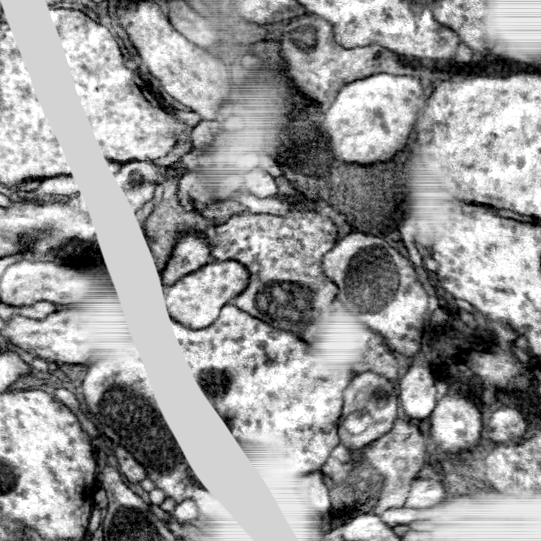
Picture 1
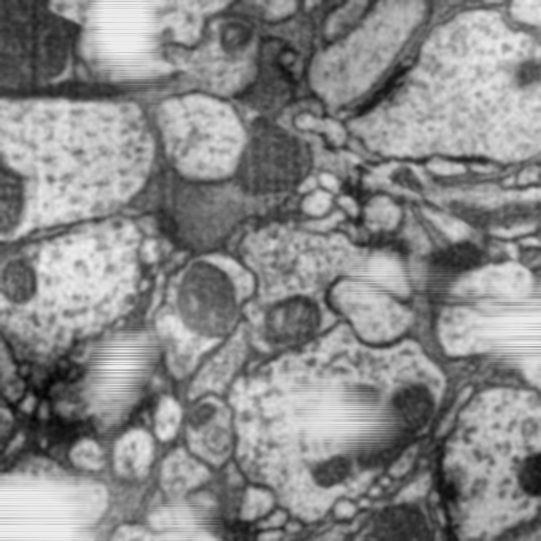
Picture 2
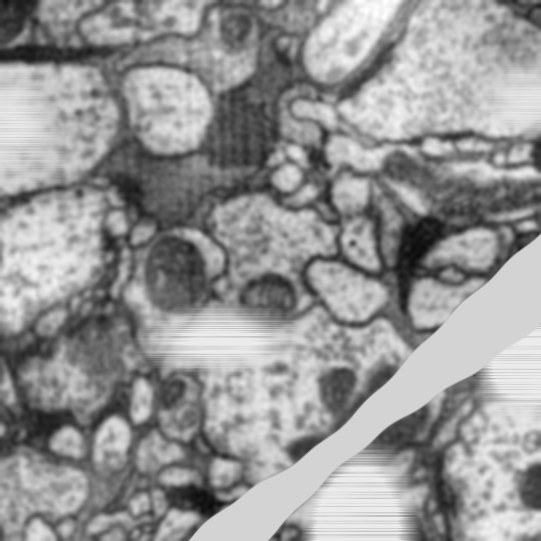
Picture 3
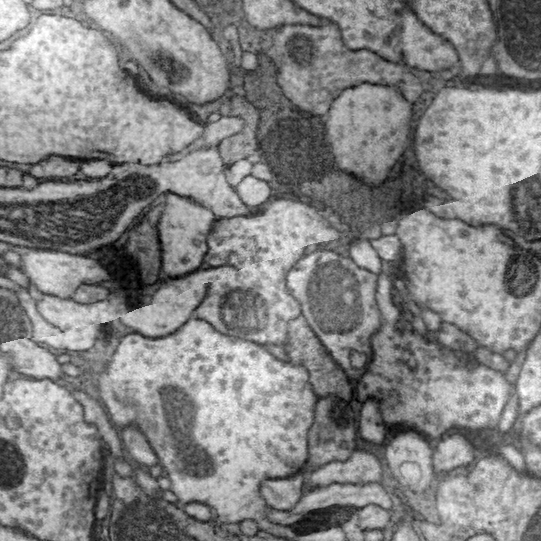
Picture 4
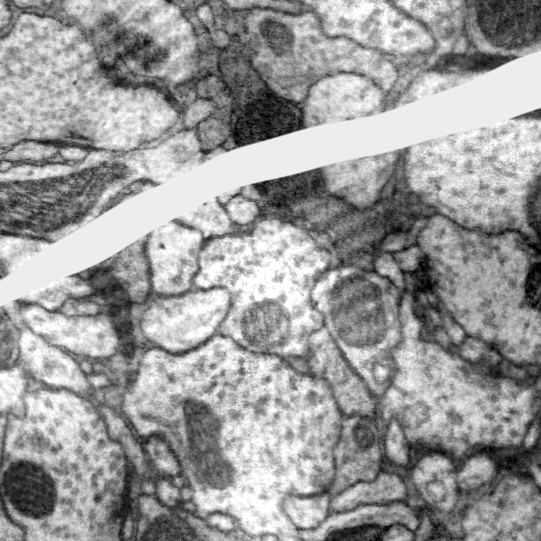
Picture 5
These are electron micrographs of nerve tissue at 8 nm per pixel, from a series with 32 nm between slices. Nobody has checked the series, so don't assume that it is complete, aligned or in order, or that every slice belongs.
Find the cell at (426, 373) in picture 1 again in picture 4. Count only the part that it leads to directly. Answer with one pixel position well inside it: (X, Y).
(372, 430)

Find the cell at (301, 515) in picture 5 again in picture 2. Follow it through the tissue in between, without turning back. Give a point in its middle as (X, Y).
(259, 501)

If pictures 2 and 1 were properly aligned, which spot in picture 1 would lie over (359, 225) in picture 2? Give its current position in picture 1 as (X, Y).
(218, 206)

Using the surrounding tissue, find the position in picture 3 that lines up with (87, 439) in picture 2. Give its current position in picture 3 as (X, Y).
(67, 427)

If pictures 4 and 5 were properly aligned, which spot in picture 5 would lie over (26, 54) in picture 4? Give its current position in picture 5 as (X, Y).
(8, 52)

